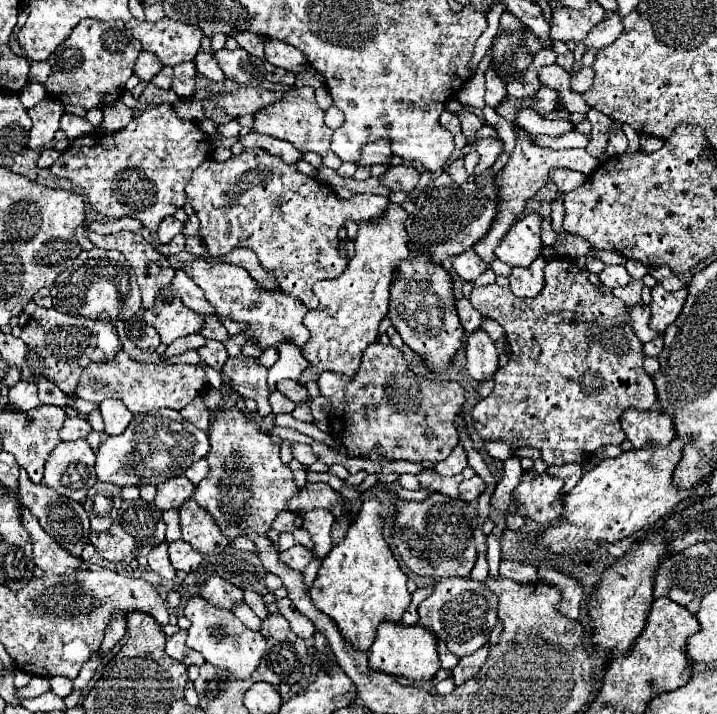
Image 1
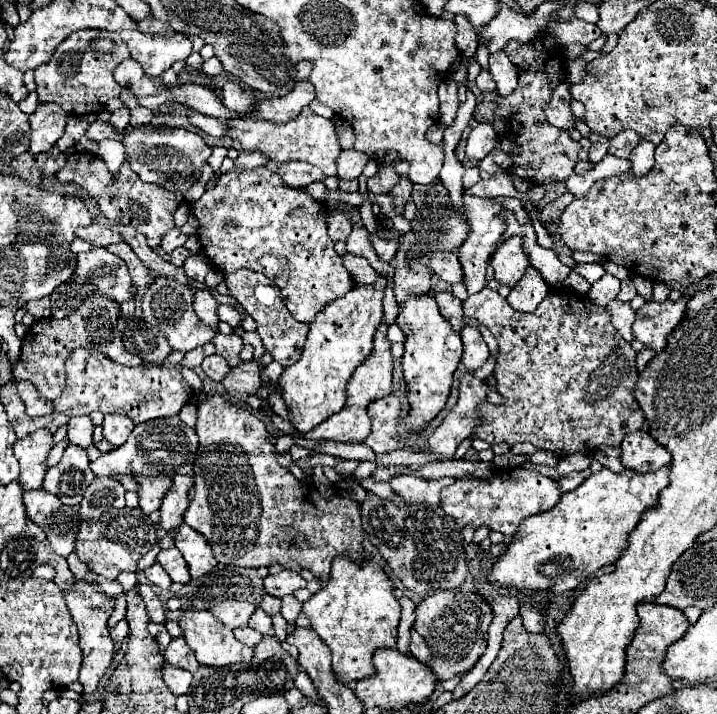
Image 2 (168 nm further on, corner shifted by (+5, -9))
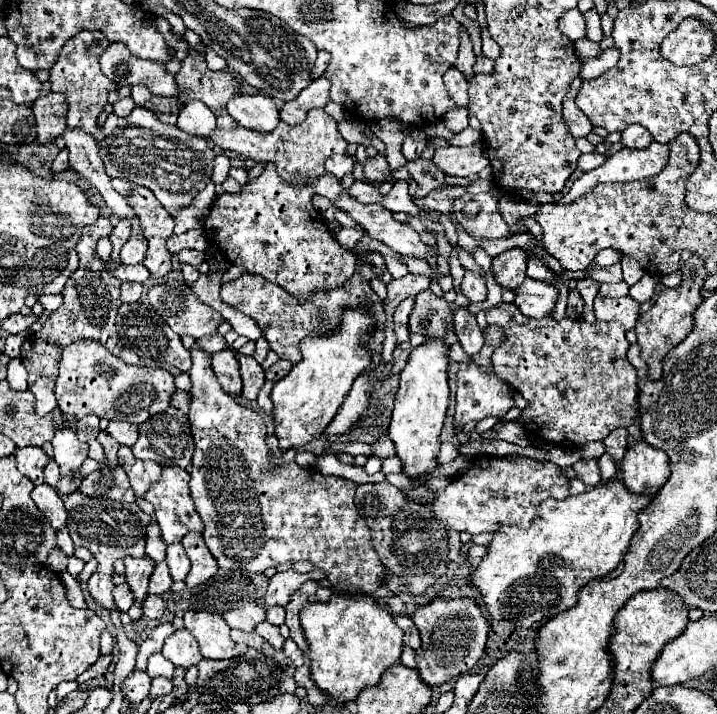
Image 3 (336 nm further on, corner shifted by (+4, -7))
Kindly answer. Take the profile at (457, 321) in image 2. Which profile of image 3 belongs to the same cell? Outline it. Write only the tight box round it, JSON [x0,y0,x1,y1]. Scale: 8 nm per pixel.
[409,289,451,337]

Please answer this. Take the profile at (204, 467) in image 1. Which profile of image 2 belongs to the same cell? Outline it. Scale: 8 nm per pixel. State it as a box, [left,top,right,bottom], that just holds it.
[159,475,194,533]

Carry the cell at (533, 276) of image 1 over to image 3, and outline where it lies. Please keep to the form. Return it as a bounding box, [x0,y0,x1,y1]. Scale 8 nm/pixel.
[515,279,559,319]

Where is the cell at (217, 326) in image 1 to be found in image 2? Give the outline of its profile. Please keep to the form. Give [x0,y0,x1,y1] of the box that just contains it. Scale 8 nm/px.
[212,333,244,367]

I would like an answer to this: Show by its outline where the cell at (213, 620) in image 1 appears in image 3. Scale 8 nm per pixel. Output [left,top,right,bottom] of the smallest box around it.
[183,611,247,659]

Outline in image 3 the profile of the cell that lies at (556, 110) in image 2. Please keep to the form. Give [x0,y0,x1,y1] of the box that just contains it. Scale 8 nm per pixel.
[563,76,593,139]

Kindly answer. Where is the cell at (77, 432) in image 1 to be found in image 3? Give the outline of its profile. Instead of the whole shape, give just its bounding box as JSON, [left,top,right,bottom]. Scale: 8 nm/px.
[45,461,61,489]

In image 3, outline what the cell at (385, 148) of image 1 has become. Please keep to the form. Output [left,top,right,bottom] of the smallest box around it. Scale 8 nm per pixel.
[325,155,353,179]

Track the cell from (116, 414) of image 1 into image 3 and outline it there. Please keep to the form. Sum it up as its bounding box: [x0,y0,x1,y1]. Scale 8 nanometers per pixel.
[107,421,139,447]

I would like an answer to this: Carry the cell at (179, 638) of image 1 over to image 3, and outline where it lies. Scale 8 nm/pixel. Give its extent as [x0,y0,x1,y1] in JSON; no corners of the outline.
[163,629,203,667]

